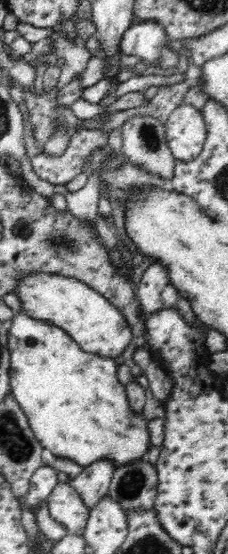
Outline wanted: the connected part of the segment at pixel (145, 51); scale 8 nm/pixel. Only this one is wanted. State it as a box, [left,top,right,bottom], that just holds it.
[118,20,177,66]

